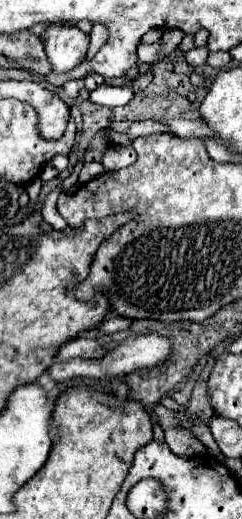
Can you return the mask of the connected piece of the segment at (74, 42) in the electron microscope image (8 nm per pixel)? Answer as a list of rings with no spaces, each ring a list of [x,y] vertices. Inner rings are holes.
[[[54,24],[40,38],[52,64],[52,74],[67,73],[84,61],[90,40],[76,26],[68,24]]]

